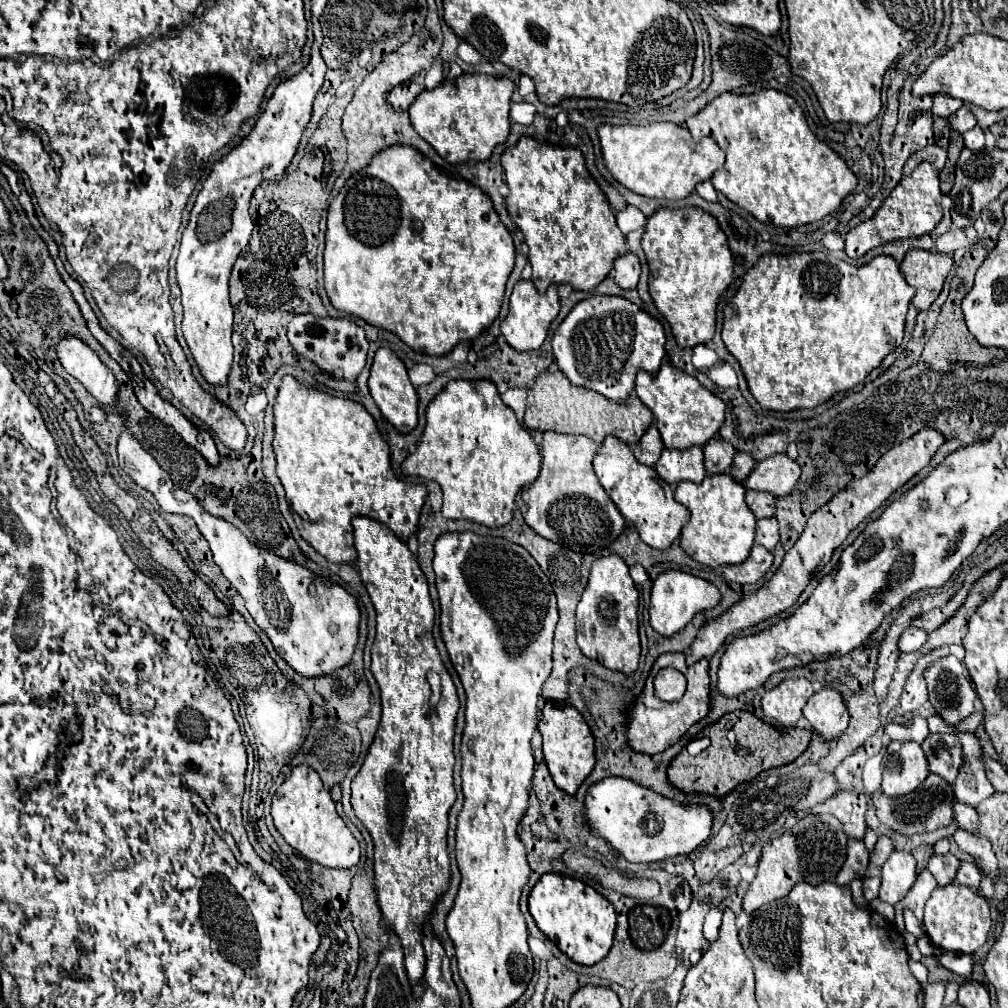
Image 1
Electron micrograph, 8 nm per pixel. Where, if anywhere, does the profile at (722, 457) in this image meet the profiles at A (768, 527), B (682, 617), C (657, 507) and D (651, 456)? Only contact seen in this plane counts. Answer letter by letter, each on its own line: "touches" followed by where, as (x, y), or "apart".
A: apart
B: apart
C: apart
D: apart

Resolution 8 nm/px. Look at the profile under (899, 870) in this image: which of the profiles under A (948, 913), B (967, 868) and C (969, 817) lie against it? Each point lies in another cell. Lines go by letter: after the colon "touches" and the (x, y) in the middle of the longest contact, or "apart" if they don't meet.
A: apart
B: apart
C: apart

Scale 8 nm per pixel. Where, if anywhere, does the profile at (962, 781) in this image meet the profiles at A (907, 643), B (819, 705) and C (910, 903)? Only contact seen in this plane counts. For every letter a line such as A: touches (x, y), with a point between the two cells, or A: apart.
A: apart
B: apart
C: apart

